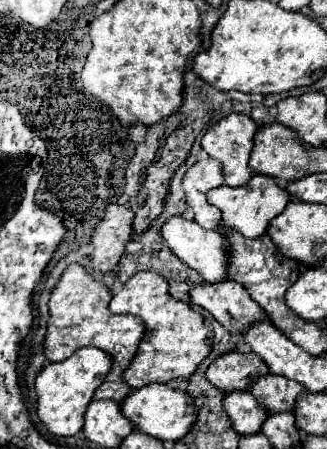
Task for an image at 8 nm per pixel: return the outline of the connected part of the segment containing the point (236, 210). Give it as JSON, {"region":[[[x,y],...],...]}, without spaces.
{"region":[[[258,173],[252,175],[252,179],[242,187],[220,185],[218,189],[212,189],[206,195],[208,195],[208,201],[222,211],[222,221],[228,227],[234,227],[236,231],[240,231],[248,239],[256,239],[256,237],[264,235],[268,223],[276,215],[280,215],[284,211],[286,203],[290,201],[290,195],[276,185],[274,177],[266,177],[266,175],[258,175]]]}

